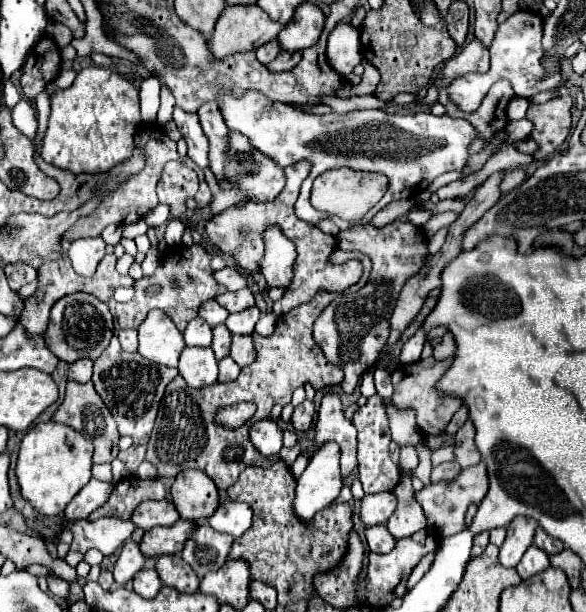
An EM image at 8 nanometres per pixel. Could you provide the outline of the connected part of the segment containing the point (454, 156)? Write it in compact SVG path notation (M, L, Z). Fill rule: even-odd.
M245 93L241 97L223 95L217 99L223 119L229 129L243 133L249 137L251 145L259 149L263 155L271 157L281 169L295 165L299 161L309 161L311 171L301 185L299 199L295 201L295 213L299 219L317 225L321 219L331 219L341 231L353 229L355 225L371 223L373 215L397 199L413 199L421 191L429 187L429 183L447 173L447 171L461 171L467 161L467 147L471 139L477 137L475 129L463 119L451 119L447 115L435 117L431 113L411 113L411 115L397 115L387 111L351 111L345 115L327 113L327 115L313 115L301 109L293 109L281 103L273 103L263 97L261 93ZM337 167L351 167L357 171L377 171L389 177L389 189L385 197L369 209L361 221L349 223L341 221L339 217L323 215L313 205L309 205L311 187L317 175L327 169Z

